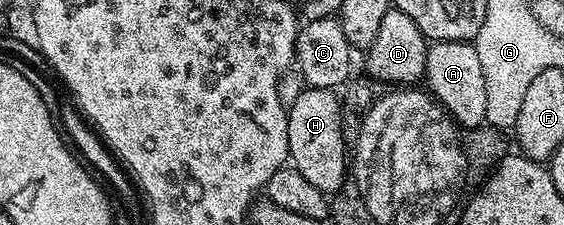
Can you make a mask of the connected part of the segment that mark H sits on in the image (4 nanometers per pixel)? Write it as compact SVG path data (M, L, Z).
M303 88L303 91L295 98L295 103L290 103L287 111L287 135L289 136L289 155L290 165L309 184L316 188L321 188L321 192L328 196L337 194L338 189L349 177L349 147L343 140L343 108L341 98L334 89L331 88Z

